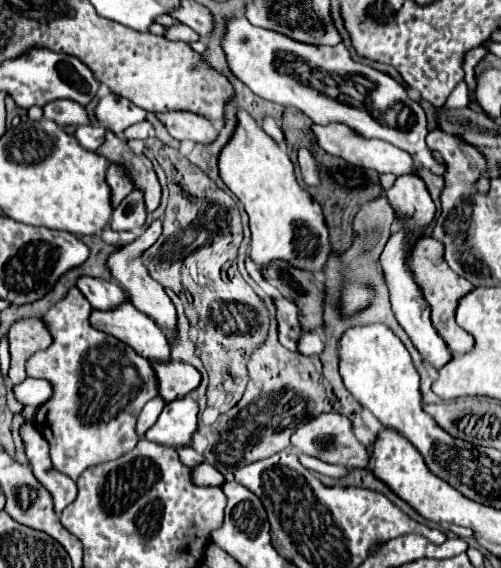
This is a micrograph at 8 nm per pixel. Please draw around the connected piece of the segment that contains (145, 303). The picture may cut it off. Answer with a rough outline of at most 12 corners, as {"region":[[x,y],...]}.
{"region":[[154,221],[108,256],[110,274],[138,310],[176,330],[176,310],[142,254],[158,240]]}

